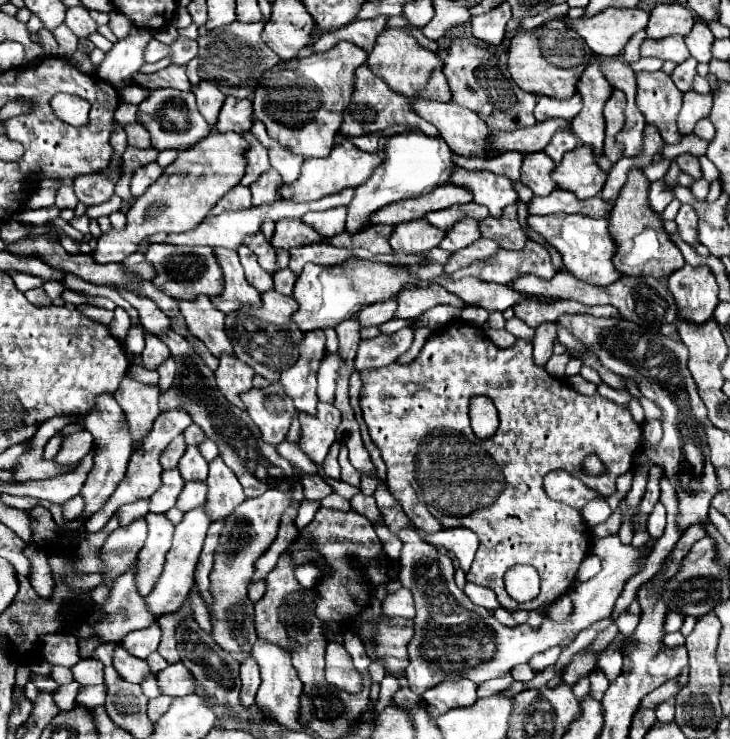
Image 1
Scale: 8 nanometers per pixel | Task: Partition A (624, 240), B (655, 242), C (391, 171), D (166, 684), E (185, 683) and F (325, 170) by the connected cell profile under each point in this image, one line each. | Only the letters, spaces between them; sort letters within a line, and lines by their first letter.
A B
C
D E
F

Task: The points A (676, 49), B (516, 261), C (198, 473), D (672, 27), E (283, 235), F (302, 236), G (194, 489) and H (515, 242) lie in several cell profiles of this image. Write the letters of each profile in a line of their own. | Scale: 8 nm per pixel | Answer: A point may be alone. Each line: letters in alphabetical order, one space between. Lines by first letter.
A
B
C
D
E F
G
H

